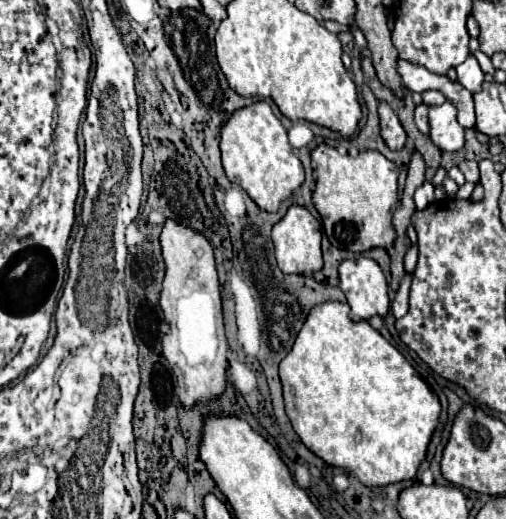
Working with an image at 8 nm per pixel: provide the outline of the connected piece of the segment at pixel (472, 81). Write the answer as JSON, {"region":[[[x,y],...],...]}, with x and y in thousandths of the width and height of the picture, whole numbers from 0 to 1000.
{"region":[[[927,102],[927,110],[911,125],[903,125],[899,133],[903,133],[903,156],[919,171],[927,171],[931,179],[939,179],[939,175],[951,171],[951,160],[955,160],[958,145],[955,145],[955,137],[947,129],[947,118],[939,114],[935,102]]]}

